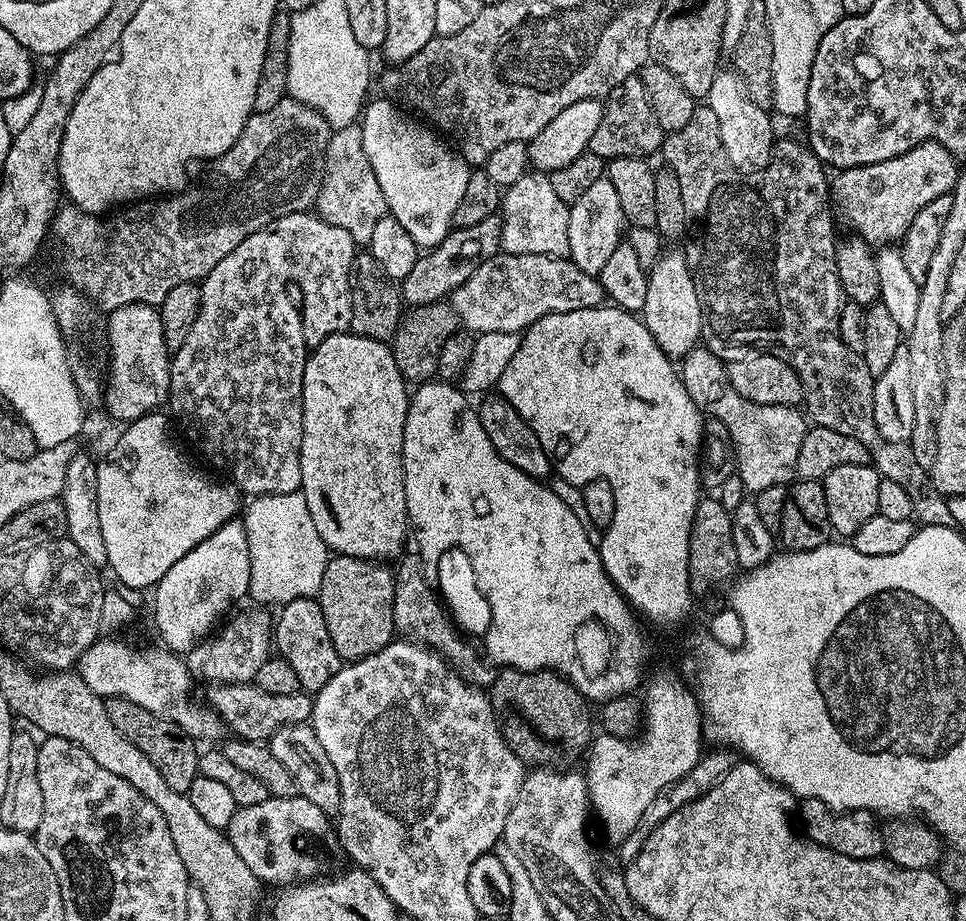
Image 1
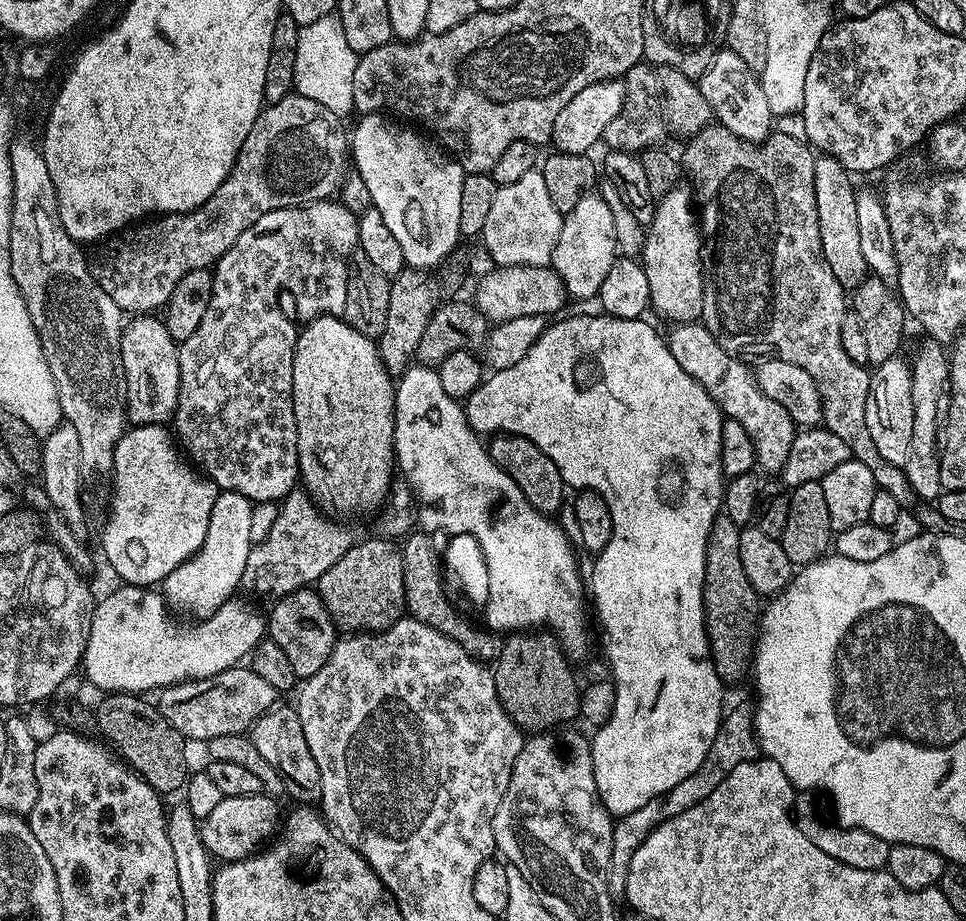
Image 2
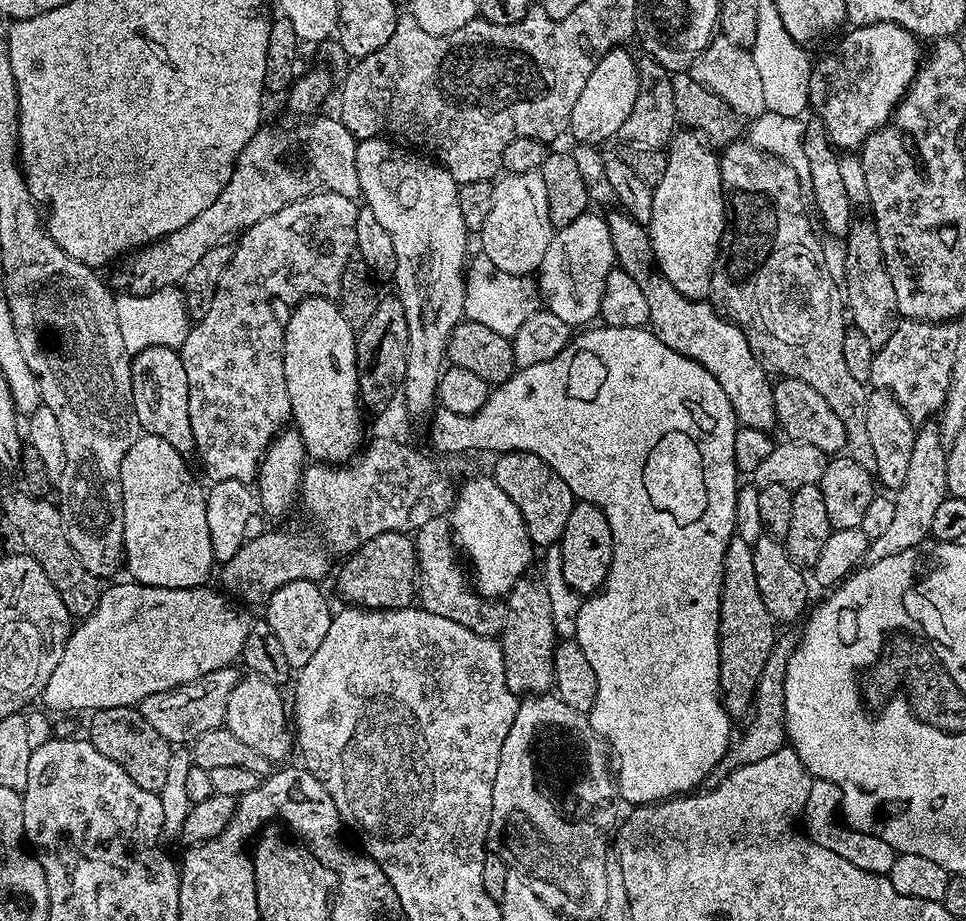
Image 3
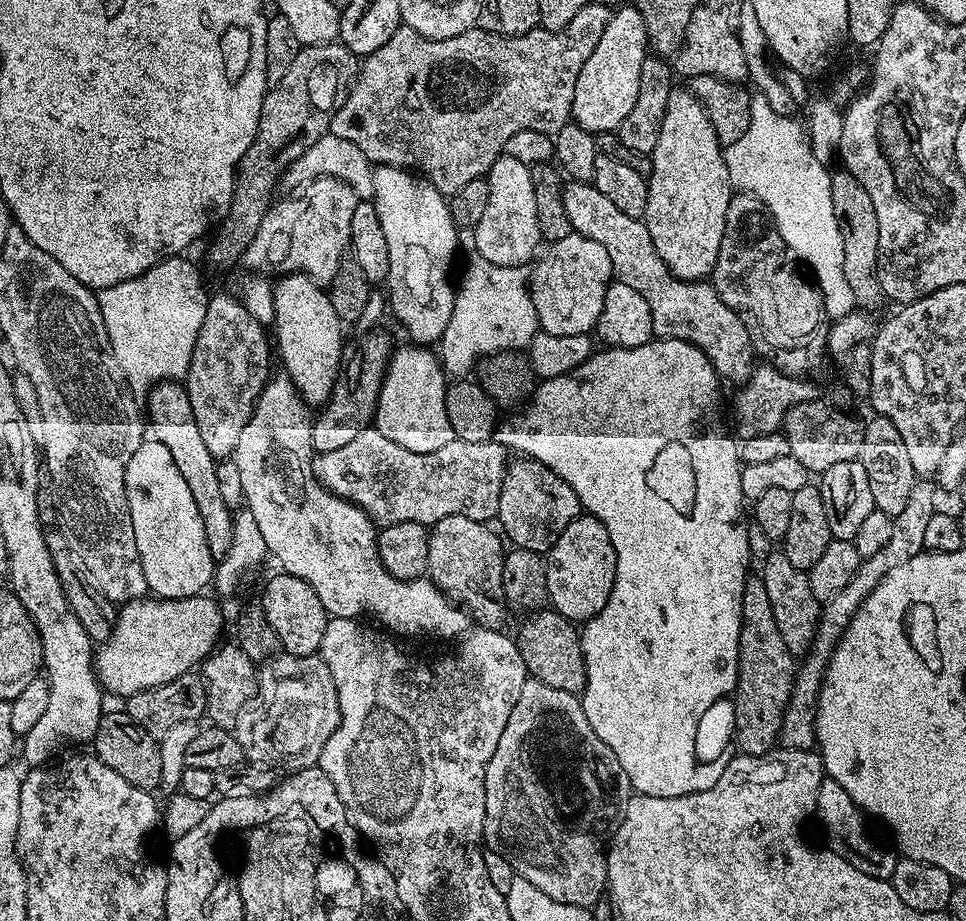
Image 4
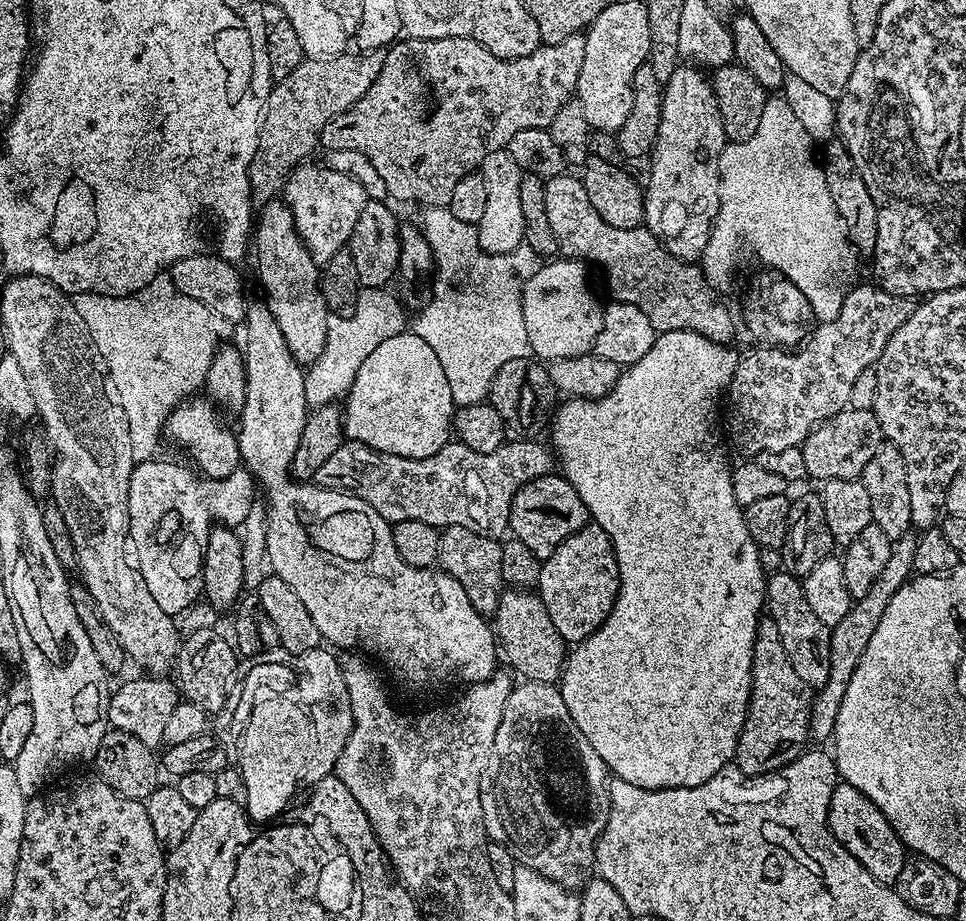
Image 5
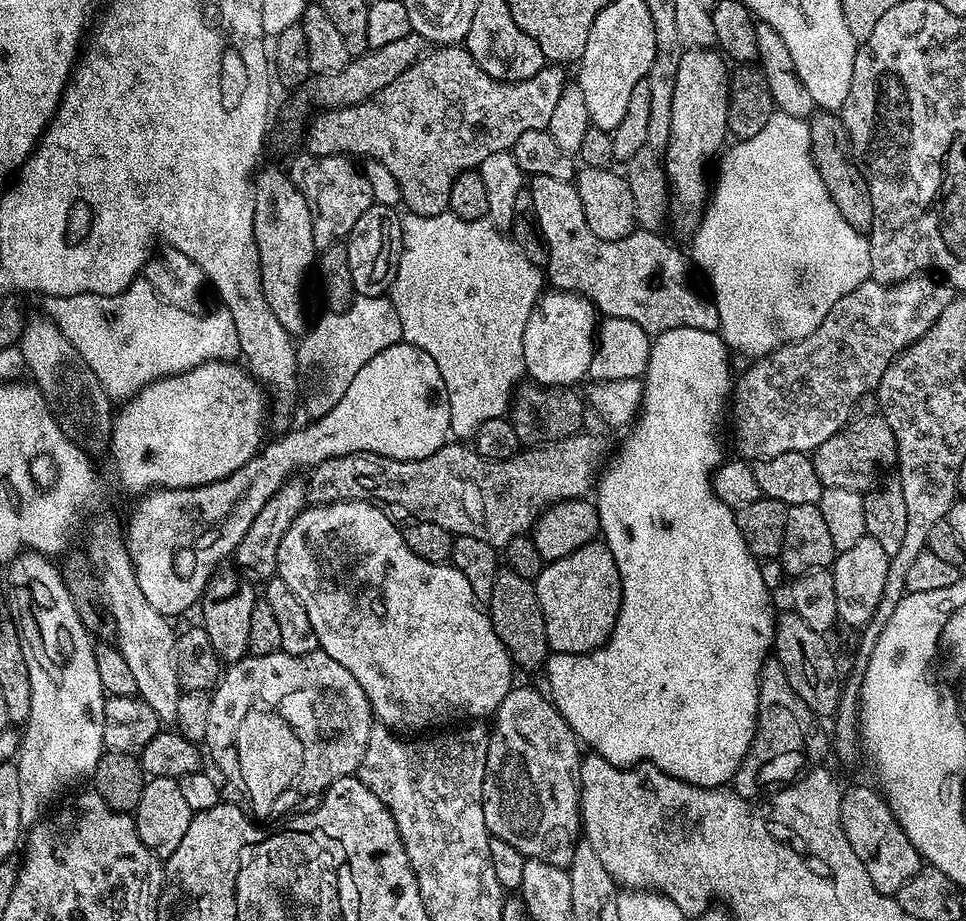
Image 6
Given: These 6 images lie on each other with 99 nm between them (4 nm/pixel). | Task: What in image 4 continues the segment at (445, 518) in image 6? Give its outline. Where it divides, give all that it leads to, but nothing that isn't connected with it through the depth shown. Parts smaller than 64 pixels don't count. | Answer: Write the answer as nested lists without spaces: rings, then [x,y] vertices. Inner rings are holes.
[[[370,426],[366,430],[362,430],[362,434],[358,434],[358,438],[354,438],[349,444],[340,447],[338,450],[315,453],[312,458],[312,469],[324,487],[330,489],[335,496],[340,496],[344,500],[349,500],[352,504],[357,504],[377,526],[393,524],[394,522],[418,522],[425,526],[431,526],[437,524],[442,518],[450,518],[450,514],[462,514],[466,518],[485,522],[495,521],[497,519],[498,494],[502,494],[502,478],[509,463],[509,449],[495,442],[462,442],[454,438],[450,442],[446,442],[446,446],[441,446],[439,450],[430,450],[430,454],[414,454],[414,450],[406,450],[406,446],[398,446],[398,442],[390,442],[390,438],[386,438],[386,434],[382,434],[374,426]]]

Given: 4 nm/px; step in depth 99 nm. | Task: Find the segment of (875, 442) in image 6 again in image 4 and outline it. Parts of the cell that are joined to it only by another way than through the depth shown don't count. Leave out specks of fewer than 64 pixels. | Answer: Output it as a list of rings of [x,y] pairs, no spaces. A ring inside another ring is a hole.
[[[823,399],[807,400],[794,405],[784,419],[783,434],[790,442],[792,456],[806,466],[809,473],[819,474],[830,470],[838,462],[859,460],[864,437],[864,424],[847,416],[840,408],[823,404]]]

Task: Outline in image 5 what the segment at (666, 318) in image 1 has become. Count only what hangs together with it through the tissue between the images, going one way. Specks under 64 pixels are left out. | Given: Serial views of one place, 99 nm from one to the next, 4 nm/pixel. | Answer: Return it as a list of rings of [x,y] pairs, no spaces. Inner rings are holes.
[[[677,66],[674,74],[663,81],[664,101],[662,118],[658,126],[656,147],[650,153],[652,169],[648,172],[648,184],[644,188],[643,227],[654,233],[660,244],[674,258],[689,262],[699,261],[710,240],[712,224],[720,209],[720,175],[718,162],[720,151],[724,149],[726,137],[722,126],[722,114],[716,105],[712,81],[701,69],[695,66]]]

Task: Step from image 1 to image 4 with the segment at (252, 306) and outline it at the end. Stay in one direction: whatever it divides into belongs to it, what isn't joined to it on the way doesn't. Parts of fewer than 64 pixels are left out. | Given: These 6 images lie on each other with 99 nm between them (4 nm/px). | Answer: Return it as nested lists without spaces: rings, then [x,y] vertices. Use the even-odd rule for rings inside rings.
[[[327,176],[318,178],[303,188],[275,201],[269,208],[258,234],[250,242],[242,257],[243,267],[256,274],[291,274],[301,272],[315,284],[327,286],[332,283],[338,266],[349,251],[350,221],[354,215],[357,198],[346,182]],[[213,295],[209,299],[186,377],[194,422],[198,422],[198,431],[210,454],[217,458],[228,458],[235,453],[242,426],[246,426],[257,398],[270,379],[268,363],[274,360],[269,333],[268,336],[264,333],[265,325],[258,323],[233,296]]]

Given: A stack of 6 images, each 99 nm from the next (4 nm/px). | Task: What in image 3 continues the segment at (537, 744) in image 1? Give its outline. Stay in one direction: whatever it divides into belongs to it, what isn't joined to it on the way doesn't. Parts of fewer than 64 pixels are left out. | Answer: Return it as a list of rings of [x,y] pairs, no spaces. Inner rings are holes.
[[[522,578],[507,594],[506,626],[498,637],[502,650],[506,686],[517,698],[527,698],[553,691],[554,654],[558,643],[556,616],[552,613],[552,596],[540,580]]]

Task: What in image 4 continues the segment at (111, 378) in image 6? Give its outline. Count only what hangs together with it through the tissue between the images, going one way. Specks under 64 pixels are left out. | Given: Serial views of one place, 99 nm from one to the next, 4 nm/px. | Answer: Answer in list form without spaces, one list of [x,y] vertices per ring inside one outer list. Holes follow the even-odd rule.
[[[183,255],[169,256],[133,280],[127,280],[113,288],[101,288],[96,292],[96,307],[102,314],[112,353],[122,370],[128,389],[134,394],[146,394],[155,384],[180,382],[187,377],[190,358],[194,354],[198,330],[202,330],[202,322],[206,318],[210,296],[209,293],[204,293],[199,270],[184,259]]]

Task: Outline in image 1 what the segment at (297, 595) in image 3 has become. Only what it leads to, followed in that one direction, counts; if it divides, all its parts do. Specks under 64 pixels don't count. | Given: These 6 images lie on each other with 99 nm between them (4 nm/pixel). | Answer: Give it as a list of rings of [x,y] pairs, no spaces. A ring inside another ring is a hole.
[[[302,597],[292,600],[279,609],[280,617],[274,620],[274,648],[278,655],[298,674],[301,689],[315,694],[341,668],[342,661],[334,642],[330,642],[330,630],[322,618],[320,601],[316,598]]]

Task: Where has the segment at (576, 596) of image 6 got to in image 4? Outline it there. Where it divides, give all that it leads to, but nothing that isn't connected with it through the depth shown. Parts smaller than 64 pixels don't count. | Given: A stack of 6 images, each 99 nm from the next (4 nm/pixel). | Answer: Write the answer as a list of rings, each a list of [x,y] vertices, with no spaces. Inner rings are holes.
[[[587,514],[576,516],[574,522],[558,534],[558,542],[547,552],[544,565],[548,604],[567,620],[583,622],[594,618],[594,614],[610,602],[616,577],[616,555],[614,542],[610,542],[610,534],[606,534],[606,526],[598,522],[598,518]]]

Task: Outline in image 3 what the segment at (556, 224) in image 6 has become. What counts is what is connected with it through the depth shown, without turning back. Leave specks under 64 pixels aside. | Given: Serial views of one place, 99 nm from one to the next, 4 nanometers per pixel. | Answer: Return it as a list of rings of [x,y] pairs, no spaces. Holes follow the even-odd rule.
[[[623,210],[612,211],[616,212],[607,213],[606,219],[610,238],[614,242],[616,264],[626,270],[626,274],[630,274],[630,278],[634,278],[634,282],[642,289],[650,306],[648,324],[651,332],[662,342],[666,342],[670,350],[698,362],[698,366],[710,370],[710,374],[718,378],[718,386],[726,390],[726,398],[730,398],[730,406],[743,427],[771,433],[777,427],[772,397],[773,381],[758,358],[754,358],[744,331],[721,316],[708,300],[691,300],[678,294],[678,290],[674,290],[674,286],[666,282],[666,278],[656,267],[652,239],[648,237],[647,227]]]

